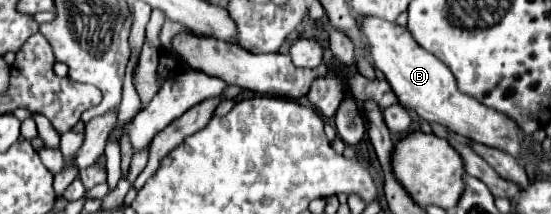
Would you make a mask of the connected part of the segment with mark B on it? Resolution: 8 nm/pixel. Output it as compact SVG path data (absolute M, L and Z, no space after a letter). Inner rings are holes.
M363 17L359 19L361 31L365 35L365 41L369 45L369 55L373 65L385 75L391 89L395 91L399 103L419 115L419 119L427 123L439 123L447 129L465 135L477 143L497 147L501 151L507 151L513 157L521 157L521 149L525 149L531 139L523 137L519 127L507 119L505 115L477 103L477 99L461 93L457 89L455 77L451 75L449 67L443 65L435 55L423 51L413 35L407 31L407 27L401 27L397 23L387 23L385 19L375 17Z

